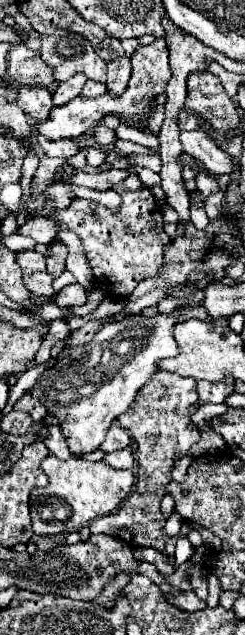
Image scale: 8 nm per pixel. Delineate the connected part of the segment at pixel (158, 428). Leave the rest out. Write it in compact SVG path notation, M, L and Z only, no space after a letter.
M156 371L138 391L128 411L124 411L118 417L120 427L128 429L136 441L136 449L134 449L136 483L134 483L134 491L128 495L128 499L122 503L120 509L116 509L112 515L94 519L90 523L90 531L94 535L104 533L122 539L130 547L154 547L164 551L168 537L164 537L162 533L166 521L160 511L160 501L166 493L166 485L172 481L170 471L172 471L174 455L178 453L186 455L188 449L200 441L200 431L190 423L188 417L190 405L194 401L198 401L194 379L180 377L168 371Z

